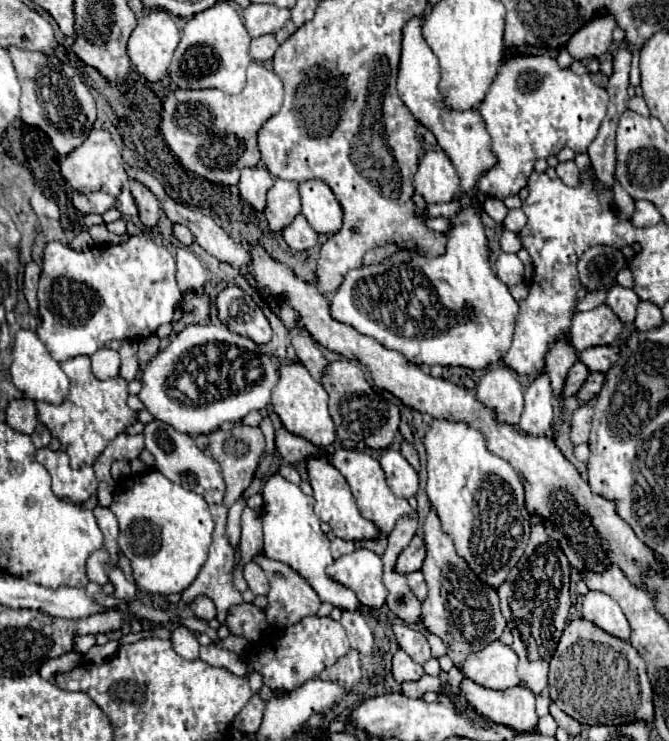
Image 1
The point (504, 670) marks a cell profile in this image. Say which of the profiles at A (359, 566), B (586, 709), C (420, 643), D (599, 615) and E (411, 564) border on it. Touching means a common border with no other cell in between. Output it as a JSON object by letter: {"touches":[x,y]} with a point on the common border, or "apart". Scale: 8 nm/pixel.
{"A":"apart","B":"apart","C":"apart","D":"apart","E":"apart"}

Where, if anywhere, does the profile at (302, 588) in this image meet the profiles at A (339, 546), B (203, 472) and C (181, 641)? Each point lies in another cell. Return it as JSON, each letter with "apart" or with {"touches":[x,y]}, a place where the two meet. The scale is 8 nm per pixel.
{"A":"apart","B":"apart","C":"apart"}

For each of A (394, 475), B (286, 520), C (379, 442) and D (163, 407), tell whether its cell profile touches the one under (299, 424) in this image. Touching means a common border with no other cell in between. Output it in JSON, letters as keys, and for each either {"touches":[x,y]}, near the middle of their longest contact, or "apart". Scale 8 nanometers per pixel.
{"A":"apart","B":"apart","C":{"touches":[328,408]},"D":{"touches":[275,385]}}

